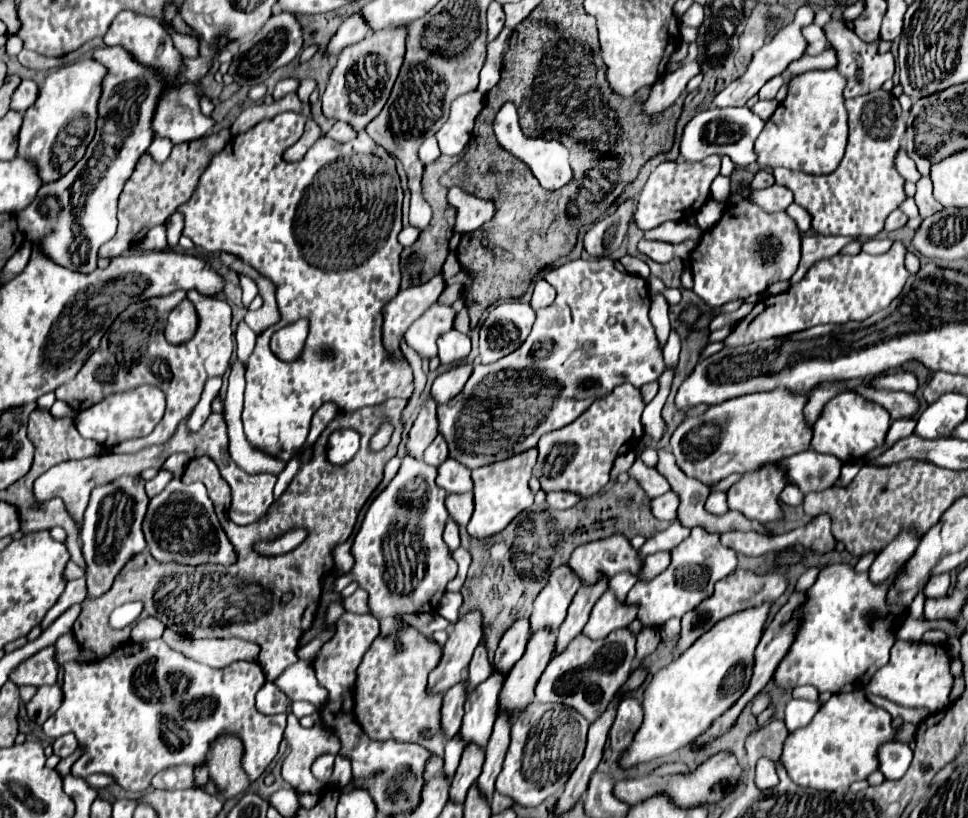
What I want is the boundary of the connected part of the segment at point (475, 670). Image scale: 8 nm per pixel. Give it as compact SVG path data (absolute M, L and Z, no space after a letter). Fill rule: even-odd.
M484 642L478 644L474 656L472 656L472 662L468 666L468 692L472 688L476 688L482 680L486 680L486 676L490 676L490 670L492 670L492 664L488 662L488 652L486 652L486 646Z

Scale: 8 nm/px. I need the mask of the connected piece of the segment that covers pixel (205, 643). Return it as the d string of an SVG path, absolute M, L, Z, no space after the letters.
M166 630L162 636L174 650L182 652L184 656L212 666L212 668L224 668L238 660L256 662L258 660L258 648L254 642L246 640L234 640L234 638L206 638L206 640L194 640L186 636L174 636L174 632Z

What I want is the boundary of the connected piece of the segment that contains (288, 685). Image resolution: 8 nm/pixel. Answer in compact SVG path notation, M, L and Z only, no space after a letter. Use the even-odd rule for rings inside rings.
M298 660L292 664L278 680L276 686L290 698L290 700L306 700L320 708L326 702L326 690L316 682L314 668L310 662Z

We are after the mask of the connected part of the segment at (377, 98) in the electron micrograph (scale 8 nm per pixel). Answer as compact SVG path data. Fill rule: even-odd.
M384 28L370 32L362 42L350 44L338 56L338 64L330 74L330 82L322 94L322 112L326 118L346 120L356 132L362 132L374 116L384 108L392 84L404 62L406 28Z

